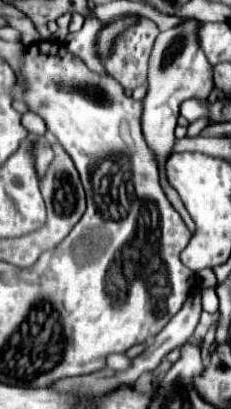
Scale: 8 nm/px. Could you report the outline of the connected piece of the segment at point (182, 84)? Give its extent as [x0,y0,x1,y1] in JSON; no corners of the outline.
[142,20,212,166]

